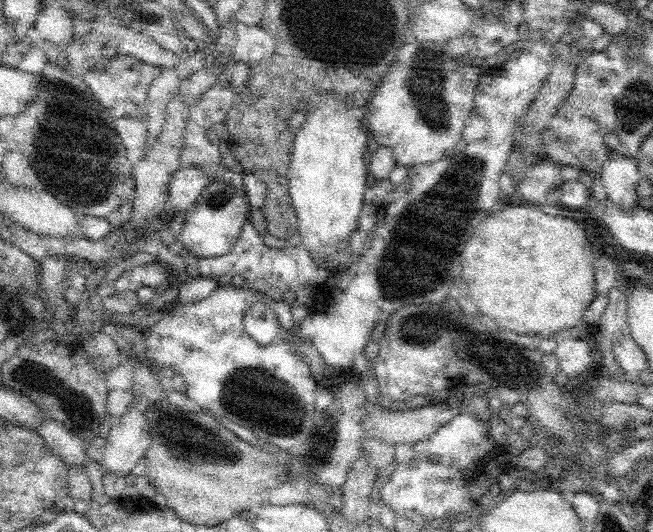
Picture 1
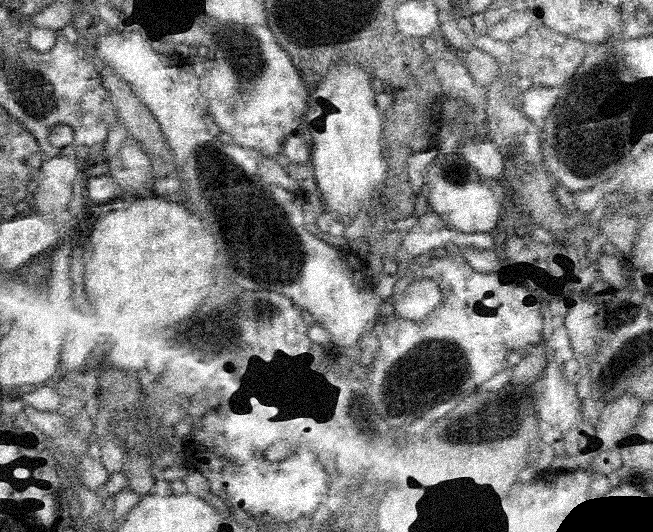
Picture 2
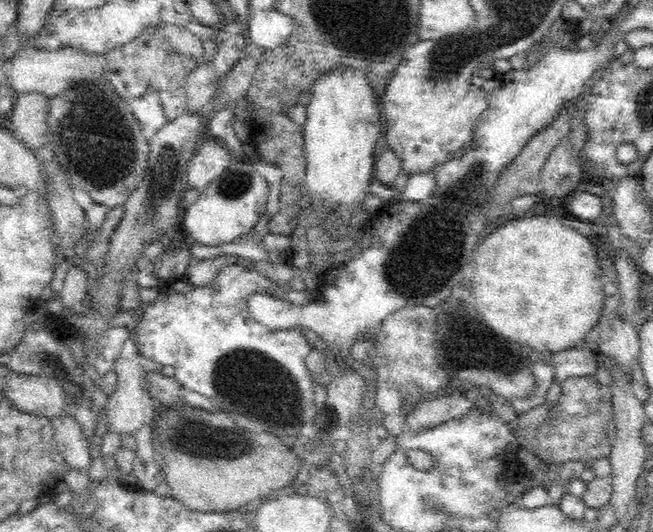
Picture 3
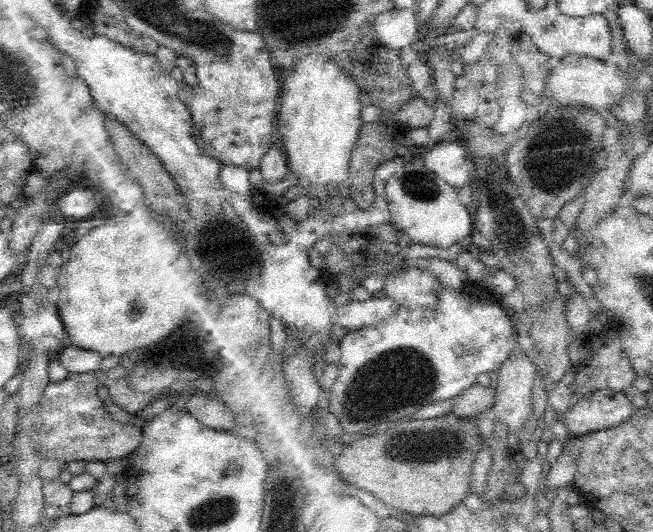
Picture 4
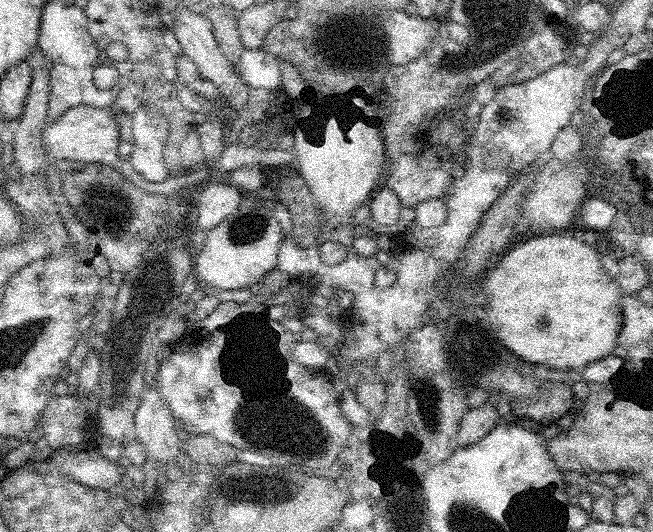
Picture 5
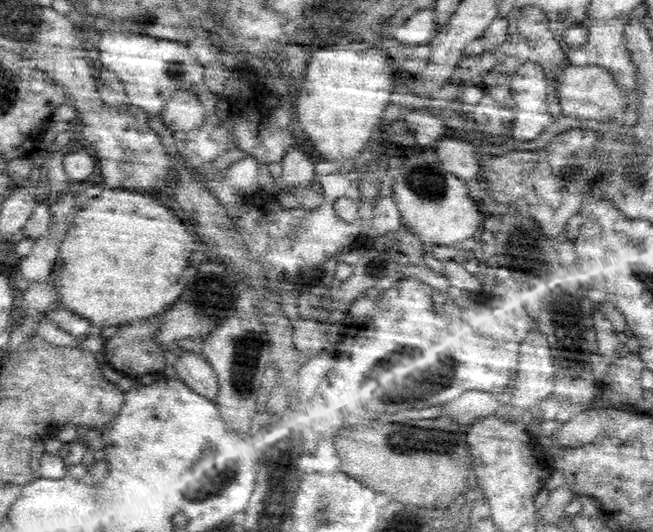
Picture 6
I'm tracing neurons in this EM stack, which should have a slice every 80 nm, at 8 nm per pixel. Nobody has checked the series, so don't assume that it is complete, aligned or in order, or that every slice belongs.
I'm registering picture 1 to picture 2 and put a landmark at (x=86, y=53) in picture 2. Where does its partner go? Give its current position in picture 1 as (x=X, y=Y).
(x=584, y=59)

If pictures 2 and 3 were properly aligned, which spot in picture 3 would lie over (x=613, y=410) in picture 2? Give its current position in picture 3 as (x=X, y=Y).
(x=71, y=421)

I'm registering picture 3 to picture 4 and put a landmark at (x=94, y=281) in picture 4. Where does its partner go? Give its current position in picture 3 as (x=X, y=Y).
(x=568, y=282)

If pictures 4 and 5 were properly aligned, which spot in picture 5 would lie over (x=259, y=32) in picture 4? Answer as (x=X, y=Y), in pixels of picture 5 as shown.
(x=395, y=68)

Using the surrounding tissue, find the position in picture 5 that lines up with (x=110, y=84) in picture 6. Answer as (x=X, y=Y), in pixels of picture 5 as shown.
(x=570, y=131)

